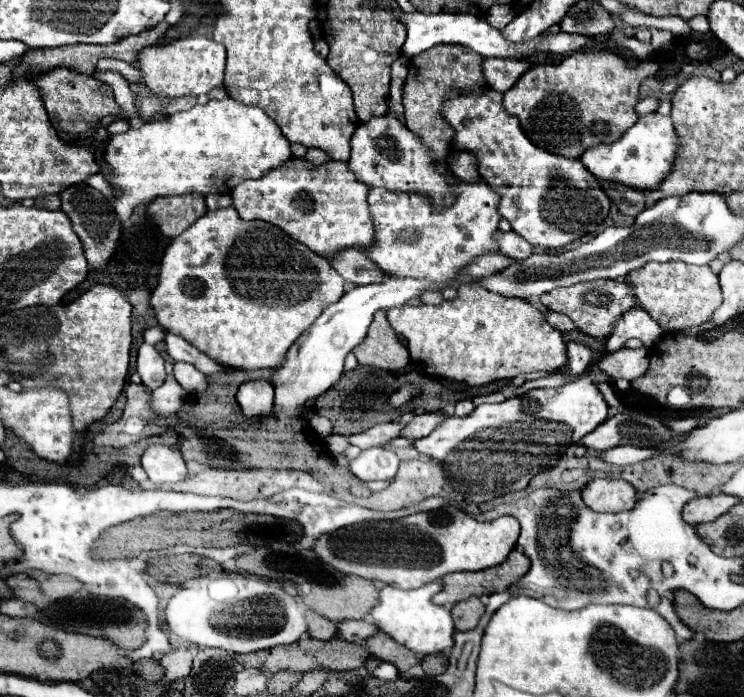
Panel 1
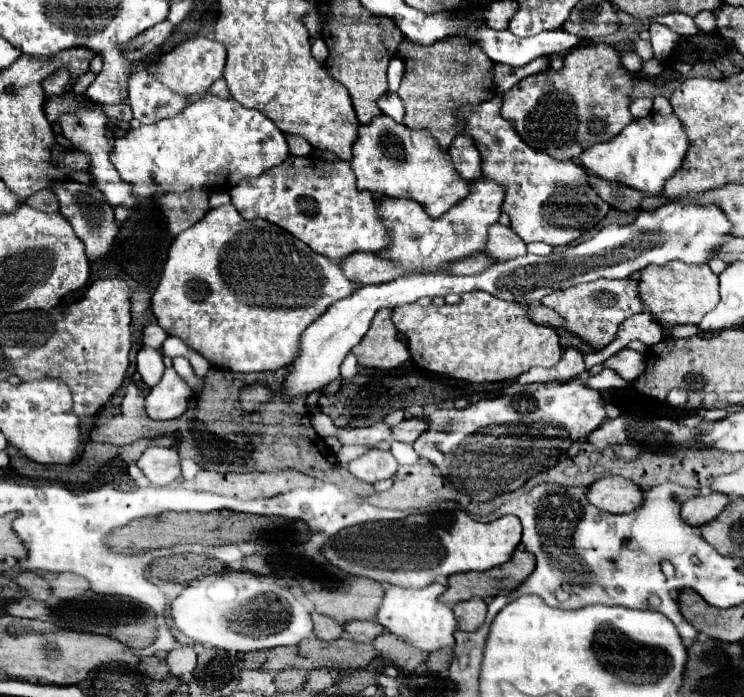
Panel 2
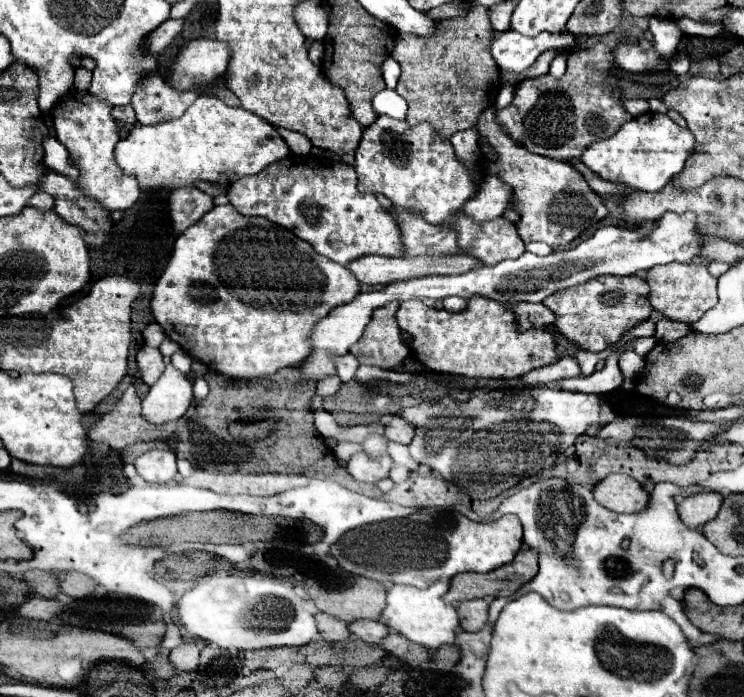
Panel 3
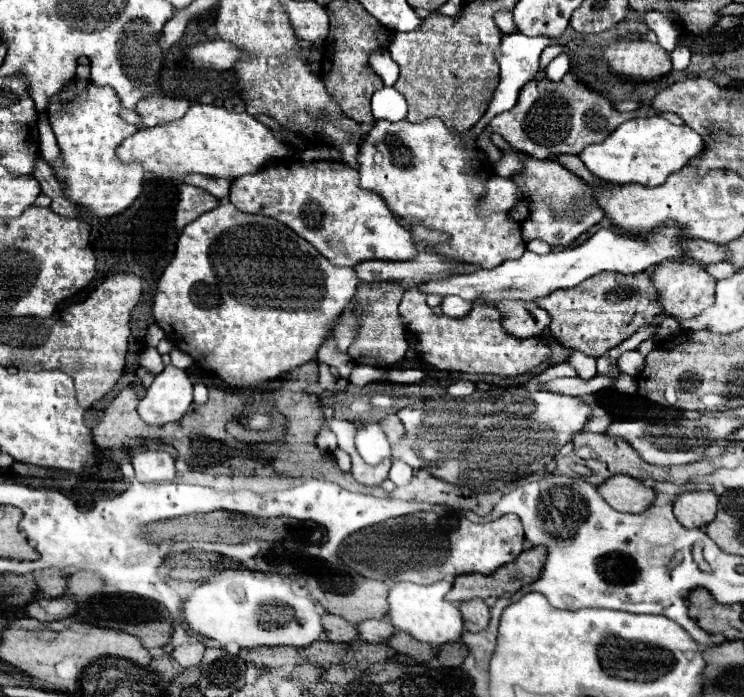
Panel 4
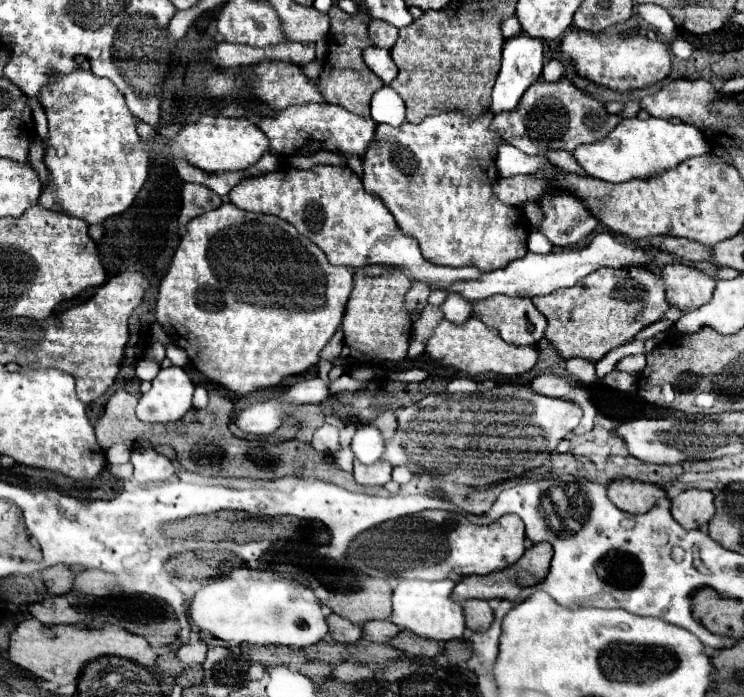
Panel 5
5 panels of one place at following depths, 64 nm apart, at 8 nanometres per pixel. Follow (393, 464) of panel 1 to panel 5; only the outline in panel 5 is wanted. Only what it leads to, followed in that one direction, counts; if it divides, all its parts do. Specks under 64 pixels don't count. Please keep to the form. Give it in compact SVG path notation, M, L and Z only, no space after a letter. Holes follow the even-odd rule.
M354 460L354 478L362 486L384 486L392 480L392 466L388 462L374 462L370 466Z

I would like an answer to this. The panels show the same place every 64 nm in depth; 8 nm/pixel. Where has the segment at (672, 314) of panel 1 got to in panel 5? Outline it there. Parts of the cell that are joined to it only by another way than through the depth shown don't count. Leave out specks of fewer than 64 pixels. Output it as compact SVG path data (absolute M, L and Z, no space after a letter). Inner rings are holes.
M668 264L660 276L666 282L668 302L682 312L700 308L712 300L716 280L696 268L684 264Z

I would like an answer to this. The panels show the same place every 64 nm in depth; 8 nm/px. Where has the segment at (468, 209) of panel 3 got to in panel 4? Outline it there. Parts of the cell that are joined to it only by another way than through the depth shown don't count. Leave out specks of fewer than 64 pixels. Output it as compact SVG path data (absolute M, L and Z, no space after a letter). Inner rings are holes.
M492 176L486 184L486 196L480 202L480 212L490 214L490 212L504 212L512 210L524 196L520 194L520 186L516 184L514 178L502 178L502 176Z

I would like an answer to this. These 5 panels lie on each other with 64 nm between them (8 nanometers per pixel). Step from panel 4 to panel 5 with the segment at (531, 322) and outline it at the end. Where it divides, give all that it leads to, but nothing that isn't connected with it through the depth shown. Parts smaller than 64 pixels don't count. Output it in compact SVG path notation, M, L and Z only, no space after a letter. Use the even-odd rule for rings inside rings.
M492 296L488 300L474 300L472 316L482 320L488 328L496 330L504 342L510 342L514 346L534 346L544 338L546 332L546 318L536 310L530 298Z

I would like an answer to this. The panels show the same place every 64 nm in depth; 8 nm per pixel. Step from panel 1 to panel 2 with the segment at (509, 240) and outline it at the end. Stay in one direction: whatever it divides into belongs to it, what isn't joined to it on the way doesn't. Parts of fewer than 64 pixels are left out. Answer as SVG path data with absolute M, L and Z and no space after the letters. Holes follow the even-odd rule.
M496 222L488 228L488 238L482 254L490 256L496 262L512 260L516 256L526 254L526 244L510 226L502 226L500 222Z

